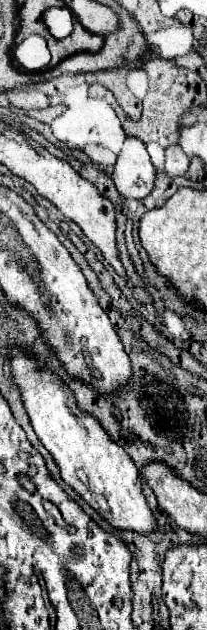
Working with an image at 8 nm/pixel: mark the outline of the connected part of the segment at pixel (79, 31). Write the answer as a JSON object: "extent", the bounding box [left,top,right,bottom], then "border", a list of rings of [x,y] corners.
{"extent":[64,21,104,53],"border":[[[74,21],[74,33],[70,37],[66,37],[64,43],[78,43],[78,53],[82,53],[82,51],[94,53],[94,51],[100,51],[102,49],[104,37],[86,31],[78,21]]]}

